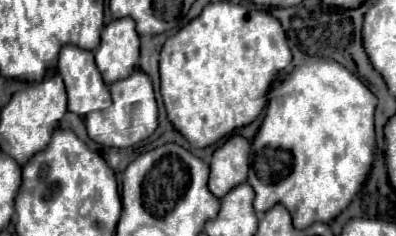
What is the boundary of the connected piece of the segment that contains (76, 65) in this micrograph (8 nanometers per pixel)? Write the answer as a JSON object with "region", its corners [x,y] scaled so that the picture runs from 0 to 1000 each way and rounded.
{"region":[[[162,195],[146,246],[146,305],[167,356],[177,475],[217,492],[222,475],[283,449],[278,381],[263,356],[227,212]]]}

